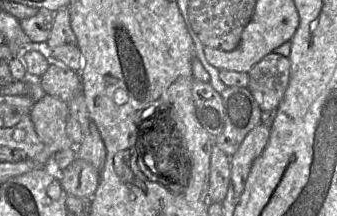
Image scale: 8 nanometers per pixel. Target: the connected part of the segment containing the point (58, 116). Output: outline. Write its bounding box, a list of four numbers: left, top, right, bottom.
[31,94,75,154]

